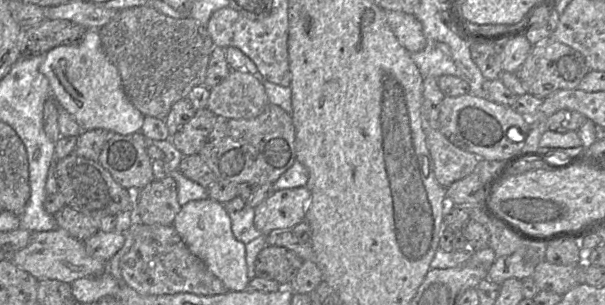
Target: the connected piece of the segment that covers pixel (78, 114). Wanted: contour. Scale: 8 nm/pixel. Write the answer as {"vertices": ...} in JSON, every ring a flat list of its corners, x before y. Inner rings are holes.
{"vertices":[[87,30,79,42,61,45,48,51,39,70,49,81,51,96,60,108,66,110,75,119,82,131,105,129,121,135,141,132,145,116,126,96,118,69,104,53,98,30]]}

